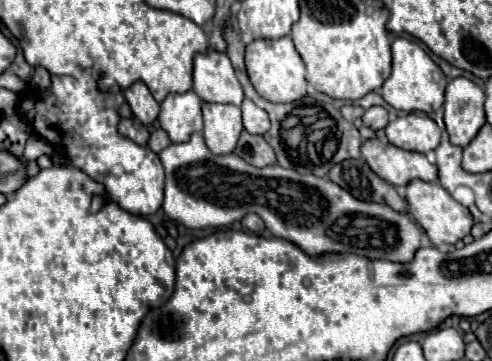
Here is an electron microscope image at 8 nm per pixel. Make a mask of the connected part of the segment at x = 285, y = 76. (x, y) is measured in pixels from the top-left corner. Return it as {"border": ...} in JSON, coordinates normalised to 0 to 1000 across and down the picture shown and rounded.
{"border":[[[589,100],[565,111],[516,111],[500,127],[500,194],[520,255],[549,283],[598,283],[622,266],[622,188]]]}

